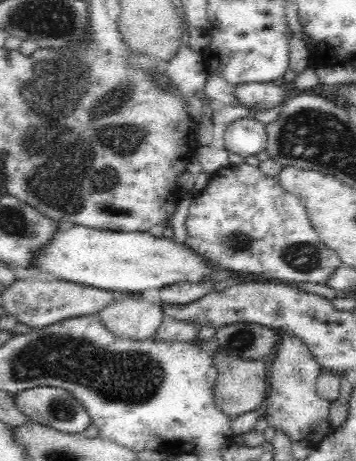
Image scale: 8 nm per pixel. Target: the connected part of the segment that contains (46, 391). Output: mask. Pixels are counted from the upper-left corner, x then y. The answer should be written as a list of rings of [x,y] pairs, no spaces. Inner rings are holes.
[[[34,386],[17,392],[16,408],[30,421],[51,426],[64,433],[83,433],[91,423],[85,408],[70,391],[50,386]]]

